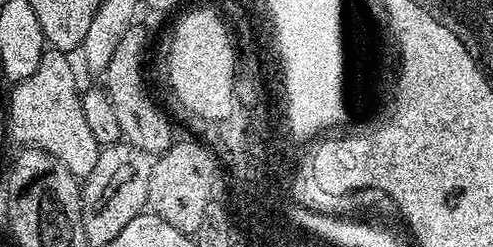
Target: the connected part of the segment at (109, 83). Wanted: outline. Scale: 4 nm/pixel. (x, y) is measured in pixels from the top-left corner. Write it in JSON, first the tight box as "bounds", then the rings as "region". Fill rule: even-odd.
{"bounds":[103,24,175,156],"region":[[[141,24],[130,25],[120,43],[113,50],[113,55],[109,60],[109,66],[103,74],[103,82],[108,97],[113,102],[113,110],[116,111],[117,122],[121,125],[121,130],[126,143],[133,144],[142,152],[150,156],[156,156],[168,148],[175,140],[175,134],[171,130],[168,118],[161,112],[160,108],[151,100],[143,80],[143,64],[147,54],[147,30]]]}

